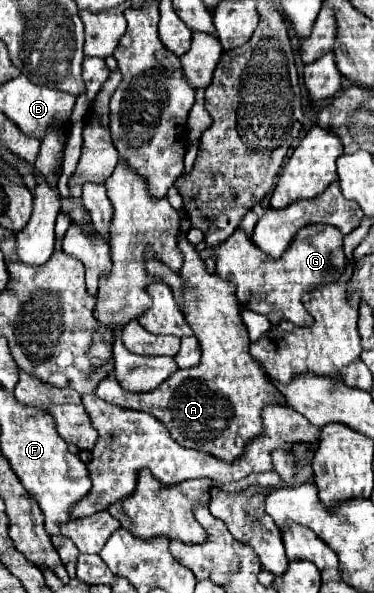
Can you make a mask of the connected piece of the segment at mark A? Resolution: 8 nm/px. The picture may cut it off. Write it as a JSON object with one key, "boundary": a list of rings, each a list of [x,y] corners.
{"boundary":[[[180,235],[178,247],[184,253],[180,275],[186,283],[184,301],[180,307],[184,309],[184,317],[200,341],[200,363],[192,369],[178,369],[160,387],[148,393],[126,391],[114,375],[108,375],[108,379],[98,385],[96,395],[108,403],[154,415],[168,427],[172,439],[182,447],[198,449],[220,461],[234,463],[240,455],[244,455],[248,443],[262,433],[264,407],[284,405],[286,399],[278,395],[274,383],[268,383],[268,377],[260,365],[250,357],[250,339],[242,327],[234,285],[222,281],[218,275],[210,275],[198,251],[186,237]]]}

